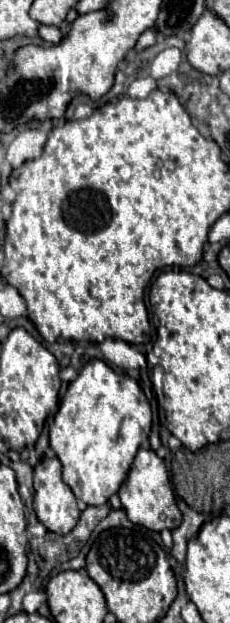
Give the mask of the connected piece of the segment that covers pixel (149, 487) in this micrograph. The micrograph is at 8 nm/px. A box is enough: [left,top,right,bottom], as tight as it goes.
[118,449,182,531]

